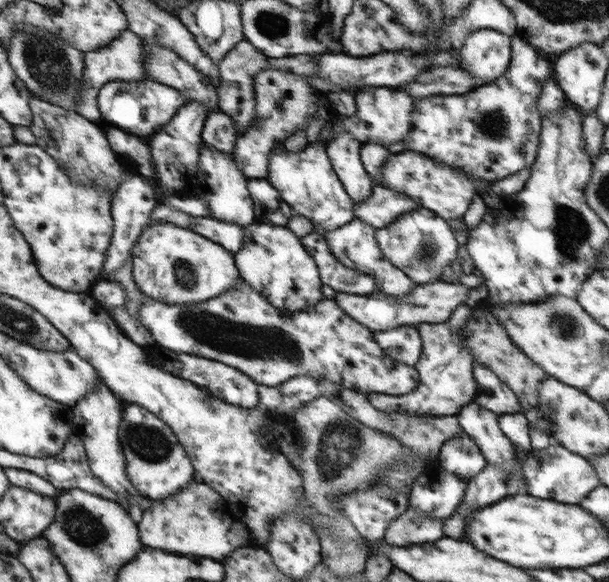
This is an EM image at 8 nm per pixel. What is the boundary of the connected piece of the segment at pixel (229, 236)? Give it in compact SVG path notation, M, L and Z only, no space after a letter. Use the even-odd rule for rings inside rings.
M193 217L189 230L209 238L234 255L244 248L246 230L235 222L219 221L213 217Z

